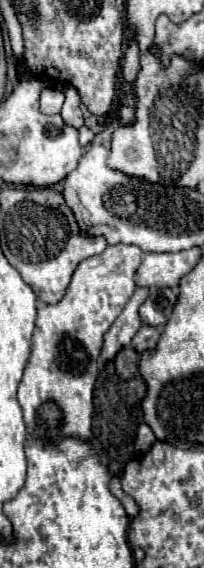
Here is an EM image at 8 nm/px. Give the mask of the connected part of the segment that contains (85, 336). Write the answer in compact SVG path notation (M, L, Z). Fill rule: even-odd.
M116 244L108 246L102 254L92 256L78 264L72 282L58 304L38 302L38 320L32 338L32 356L24 378L18 386L18 402L24 412L24 420L30 432L46 434L48 438L78 436L92 438L90 422L94 412L94 384L98 378L100 350L104 334L110 330L124 304L130 300L136 282L134 274L142 262L142 250L138 246ZM68 338L68 360L60 358L62 342ZM52 398L64 412L64 424L60 432L44 432L38 426L36 410L44 400Z

